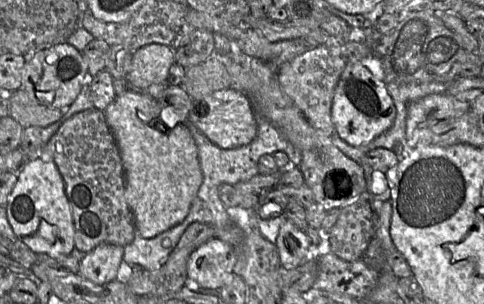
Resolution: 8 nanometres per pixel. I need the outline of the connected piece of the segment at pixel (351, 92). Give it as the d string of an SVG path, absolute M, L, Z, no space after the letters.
M361 61L350 62L335 88L331 117L338 135L349 145L359 147L389 130L396 108L384 81L376 78Z

